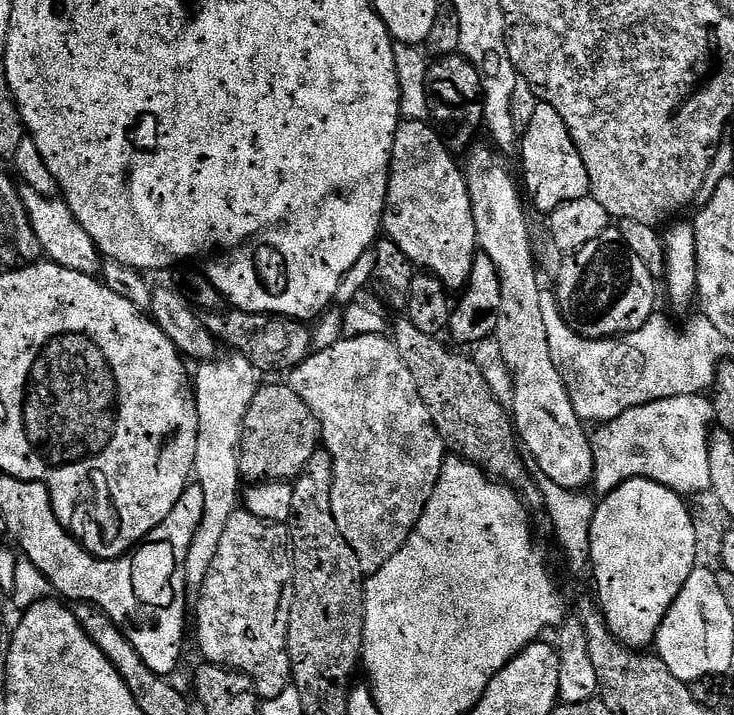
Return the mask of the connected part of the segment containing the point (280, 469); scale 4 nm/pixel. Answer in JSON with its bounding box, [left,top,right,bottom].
[239,384,318,482]

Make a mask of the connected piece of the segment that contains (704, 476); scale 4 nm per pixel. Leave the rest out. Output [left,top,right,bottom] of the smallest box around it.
[589,395,714,496]

